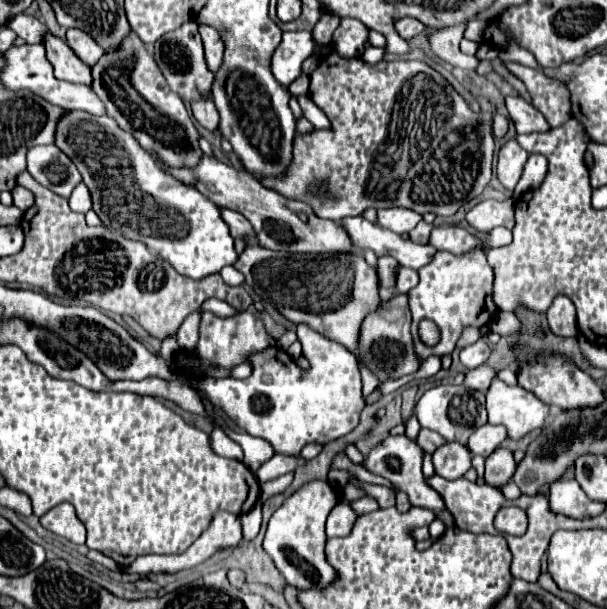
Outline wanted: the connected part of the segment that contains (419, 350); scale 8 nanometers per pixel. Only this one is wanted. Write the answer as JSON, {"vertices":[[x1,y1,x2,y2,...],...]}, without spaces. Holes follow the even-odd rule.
{"vertices":[[438,252,432,260,432,264,428,264,428,268,420,268,420,284,416,288,412,288,412,292,408,294,410,296,410,312,412,312,412,340,414,340,414,352,418,358,428,358,428,356,446,356,446,354,452,354,454,346,456,346,456,340,462,332,464,326,486,326,490,316,494,316,496,312,496,304,492,300,492,282,494,282,494,276,492,276,492,268,488,266,486,262,486,254,484,252,472,252,472,254,464,254,464,256,452,256,450,252],[420,320,432,320,438,324,440,332,442,332,442,340,434,346,434,348,428,348,420,342,418,338,418,324]]}

